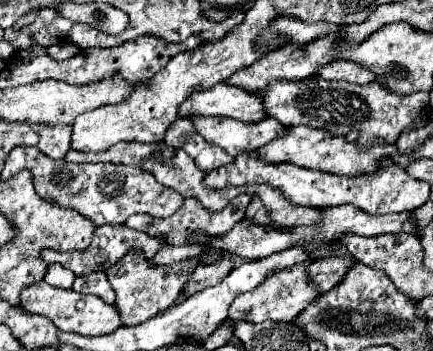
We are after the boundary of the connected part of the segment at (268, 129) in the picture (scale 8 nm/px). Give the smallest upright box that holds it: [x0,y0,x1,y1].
[192,117,286,155]

